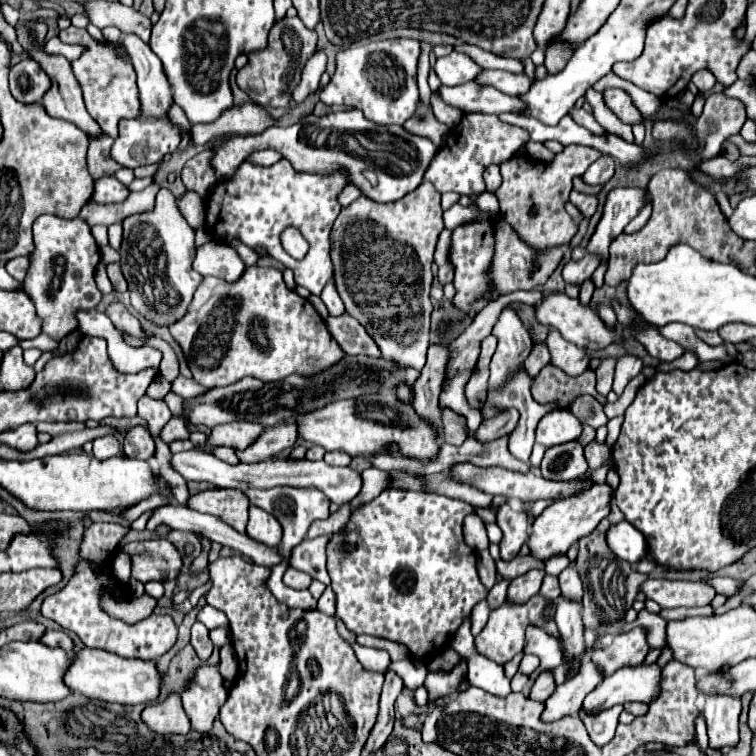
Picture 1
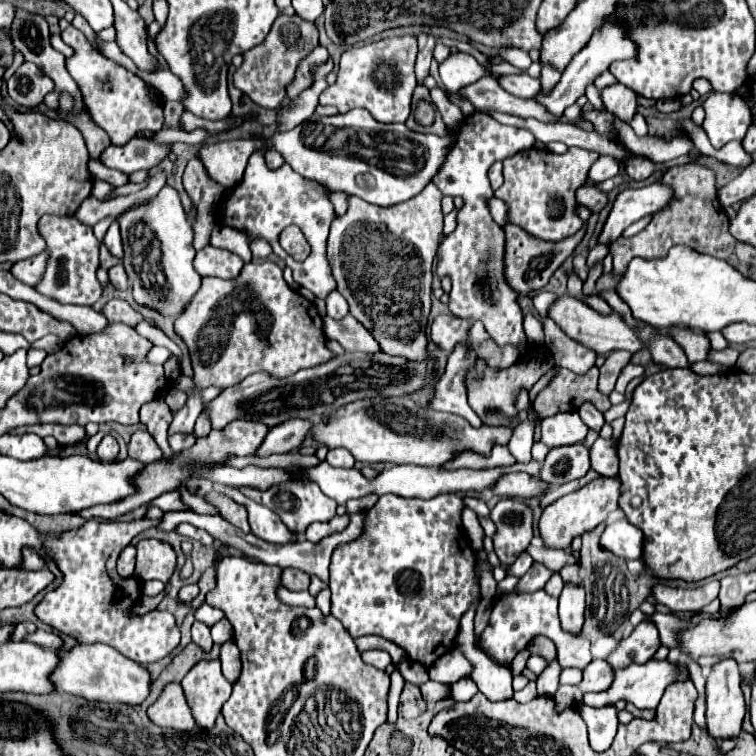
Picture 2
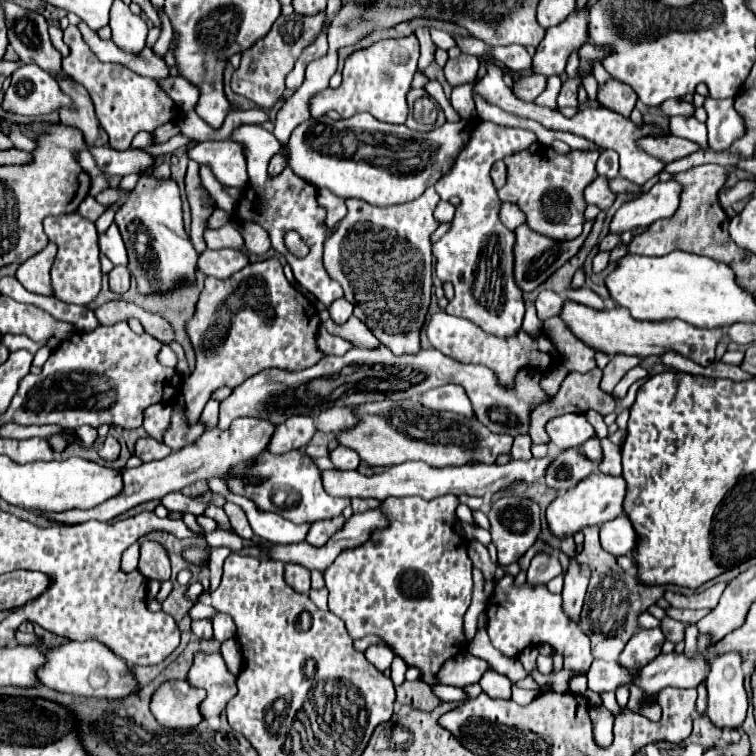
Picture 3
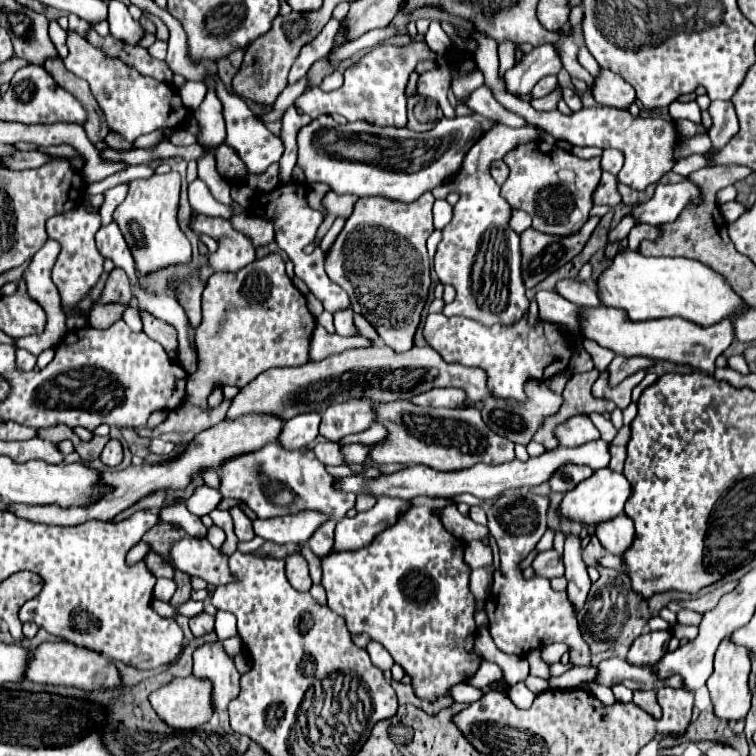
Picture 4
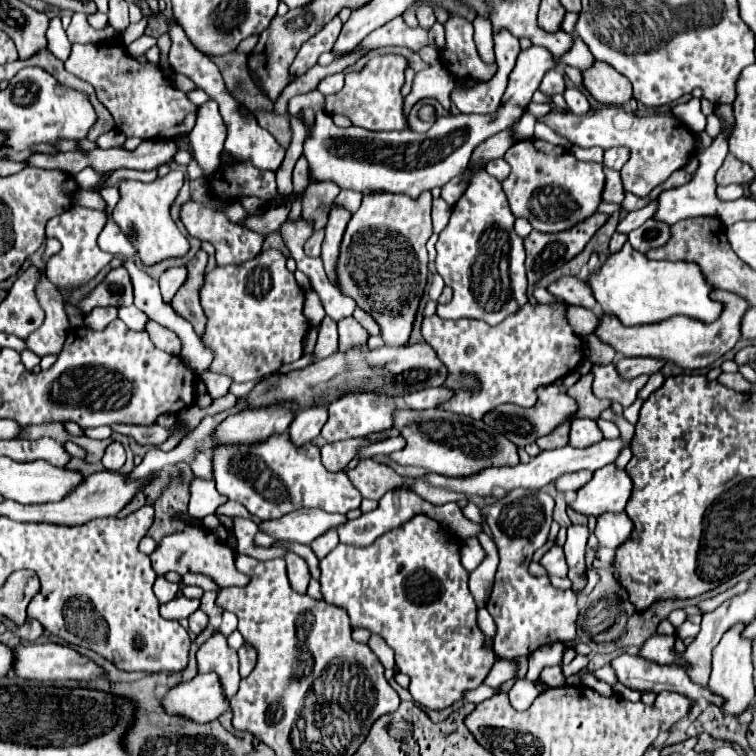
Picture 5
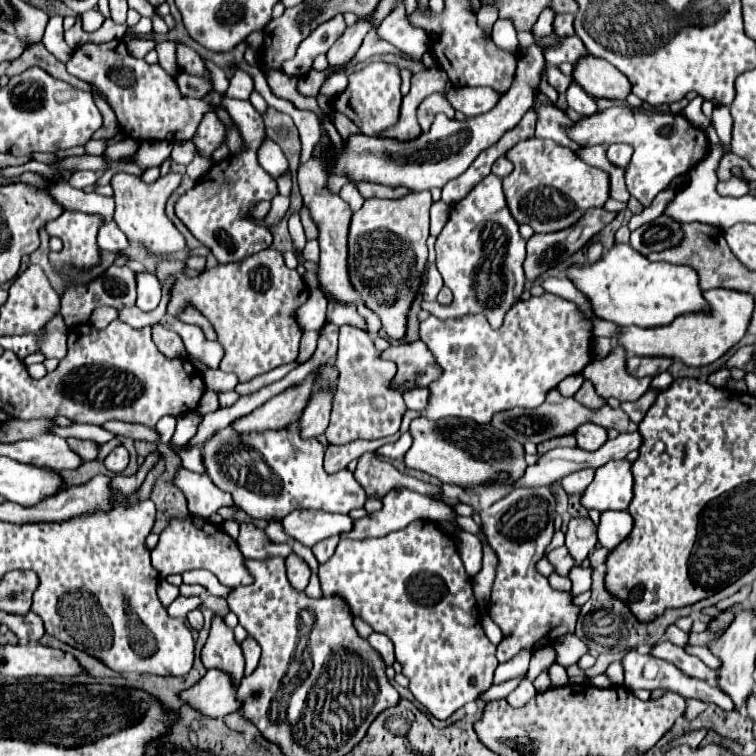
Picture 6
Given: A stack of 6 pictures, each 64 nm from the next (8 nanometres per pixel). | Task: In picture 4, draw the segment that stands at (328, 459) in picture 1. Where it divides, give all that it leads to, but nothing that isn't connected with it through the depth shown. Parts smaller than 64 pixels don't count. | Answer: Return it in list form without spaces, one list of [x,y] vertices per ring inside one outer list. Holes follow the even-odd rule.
[[[344,444],[340,448],[342,456],[344,456],[344,464],[350,466],[350,464],[362,464],[366,458],[368,458],[368,448],[362,446],[362,444]]]

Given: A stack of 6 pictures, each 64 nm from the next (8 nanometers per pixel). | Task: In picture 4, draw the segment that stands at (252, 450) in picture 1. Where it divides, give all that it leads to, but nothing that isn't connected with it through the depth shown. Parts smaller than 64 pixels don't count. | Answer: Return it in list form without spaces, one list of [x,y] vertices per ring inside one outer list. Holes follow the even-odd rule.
[[[300,414],[284,422],[282,432],[278,436],[278,444],[284,450],[296,450],[312,446],[318,436],[320,414]]]

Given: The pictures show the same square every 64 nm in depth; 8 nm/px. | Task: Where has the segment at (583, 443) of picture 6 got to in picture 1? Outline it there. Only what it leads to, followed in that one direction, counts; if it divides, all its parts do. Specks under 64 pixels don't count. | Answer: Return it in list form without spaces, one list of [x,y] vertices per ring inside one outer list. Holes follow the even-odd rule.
[[[556,410],[546,414],[538,426],[536,426],[536,442],[550,448],[556,444],[564,444],[570,440],[576,440],[582,432],[580,420],[566,412],[566,410]]]

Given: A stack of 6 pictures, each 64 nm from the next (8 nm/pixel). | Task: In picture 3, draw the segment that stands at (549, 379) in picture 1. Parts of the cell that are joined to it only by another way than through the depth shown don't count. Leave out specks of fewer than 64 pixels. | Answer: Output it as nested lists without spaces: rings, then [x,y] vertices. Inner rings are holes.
[[[594,368],[594,370],[586,372],[586,374],[570,372],[570,374],[564,378],[564,382],[560,384],[560,390],[558,390],[554,396],[550,396],[548,402],[538,404],[532,412],[529,428],[532,442],[534,444],[548,444],[548,434],[546,434],[544,426],[546,426],[546,422],[548,422],[550,418],[554,418],[554,416],[562,416],[562,414],[568,414],[568,412],[580,412],[580,414],[584,414],[588,408],[596,408],[598,414],[610,414],[610,412],[616,408],[616,404],[614,404],[614,398],[612,398],[610,394],[606,394],[606,392],[600,390],[600,386],[598,386],[598,384],[600,384],[600,378],[602,378],[602,370],[600,370],[600,368]]]

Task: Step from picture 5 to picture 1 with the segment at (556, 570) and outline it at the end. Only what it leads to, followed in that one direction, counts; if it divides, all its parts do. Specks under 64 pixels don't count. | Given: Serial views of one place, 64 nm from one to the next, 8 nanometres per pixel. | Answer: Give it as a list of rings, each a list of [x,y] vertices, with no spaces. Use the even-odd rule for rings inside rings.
[[[530,570],[530,572],[526,572],[526,574],[522,574],[522,576],[514,578],[514,580],[510,580],[506,600],[514,602],[514,604],[528,602],[528,598],[532,598],[534,594],[538,594],[542,578],[544,578],[542,570]]]

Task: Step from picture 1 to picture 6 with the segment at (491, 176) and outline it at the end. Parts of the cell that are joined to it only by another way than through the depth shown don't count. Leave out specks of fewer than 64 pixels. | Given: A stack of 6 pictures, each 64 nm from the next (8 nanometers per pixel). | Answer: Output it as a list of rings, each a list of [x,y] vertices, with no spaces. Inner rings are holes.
[[[502,156],[502,158],[498,158],[494,164],[492,164],[492,174],[496,174],[498,178],[504,178],[504,176],[508,176],[510,172],[512,172],[512,162],[506,158],[506,156]]]

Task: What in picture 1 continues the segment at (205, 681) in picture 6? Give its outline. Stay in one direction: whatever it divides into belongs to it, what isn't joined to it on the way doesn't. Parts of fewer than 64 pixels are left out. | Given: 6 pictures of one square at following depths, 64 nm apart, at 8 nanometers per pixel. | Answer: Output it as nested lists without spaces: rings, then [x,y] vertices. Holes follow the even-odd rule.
[[[172,694],[160,704],[146,706],[142,710],[142,722],[156,734],[188,734],[190,722],[182,710],[180,696]]]

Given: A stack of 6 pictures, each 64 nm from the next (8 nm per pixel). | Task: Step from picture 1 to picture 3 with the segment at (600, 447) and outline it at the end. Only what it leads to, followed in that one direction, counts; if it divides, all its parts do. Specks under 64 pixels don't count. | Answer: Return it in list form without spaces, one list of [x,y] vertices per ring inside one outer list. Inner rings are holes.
[[[608,438],[600,440],[602,446],[602,460],[600,460],[600,472],[610,474],[610,476],[620,476],[622,466],[620,466],[620,446],[610,442]]]

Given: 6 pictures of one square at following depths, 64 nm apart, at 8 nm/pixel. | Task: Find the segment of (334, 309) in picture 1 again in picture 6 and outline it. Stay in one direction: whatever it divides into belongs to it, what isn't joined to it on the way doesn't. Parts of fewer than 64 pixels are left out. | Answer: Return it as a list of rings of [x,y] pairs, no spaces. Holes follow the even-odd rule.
[[[350,324],[340,326],[340,348],[336,366],[340,370],[340,382],[336,386],[332,402],[330,424],[324,432],[326,440],[330,444],[346,444],[356,438],[372,440],[396,434],[400,428],[400,420],[406,412],[402,394],[388,386],[388,378],[392,378],[392,374],[396,372],[396,364],[378,358],[372,336],[366,330]]]

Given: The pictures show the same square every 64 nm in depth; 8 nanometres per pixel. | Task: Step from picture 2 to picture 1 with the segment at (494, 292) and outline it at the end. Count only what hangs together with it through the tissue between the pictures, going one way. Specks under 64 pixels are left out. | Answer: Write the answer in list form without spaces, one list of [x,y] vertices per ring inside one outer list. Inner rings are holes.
[[[466,112],[456,128],[450,130],[444,146],[432,156],[430,166],[424,174],[424,180],[432,182],[436,190],[440,192],[458,192],[466,194],[472,200],[476,194],[484,192],[484,180],[482,174],[490,164],[502,164],[508,158],[514,156],[514,152],[528,142],[528,136],[524,130],[504,124],[498,116],[494,114],[484,114],[484,112]],[[488,220],[470,224],[470,226],[458,226],[452,234],[452,246],[450,246],[450,262],[454,264],[454,284],[456,284],[456,296],[454,304],[462,310],[468,312],[470,302],[478,300],[480,294],[488,292],[488,278],[486,278],[486,268],[492,258],[492,224]],[[504,308],[496,326],[492,328],[492,334],[498,338],[498,348],[492,356],[492,362],[490,362],[490,384],[488,384],[488,393],[485,403],[481,408],[481,414],[484,419],[492,418],[500,409],[516,408],[520,412],[520,422],[516,426],[516,430],[510,434],[510,442],[508,442],[508,448],[510,448],[510,454],[518,460],[528,460],[530,458],[530,452],[532,452],[532,446],[534,446],[534,430],[536,430],[536,424],[538,420],[556,410],[556,408],[564,408],[560,406],[558,402],[548,402],[546,404],[538,404],[532,394],[530,394],[530,378],[524,370],[524,360],[528,358],[530,350],[532,350],[532,340],[530,340],[530,334],[528,330],[522,326],[520,318],[516,316],[514,310],[510,308]]]

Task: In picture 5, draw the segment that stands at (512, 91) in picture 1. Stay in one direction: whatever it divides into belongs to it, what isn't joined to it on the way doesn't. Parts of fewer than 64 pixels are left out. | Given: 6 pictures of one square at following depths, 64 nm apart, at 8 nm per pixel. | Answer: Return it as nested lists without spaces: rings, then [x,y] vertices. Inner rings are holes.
[[[556,68],[552,72],[548,72],[538,88],[540,92],[544,92],[546,96],[552,96],[552,94],[562,94],[564,92],[564,76],[562,76],[562,70]]]

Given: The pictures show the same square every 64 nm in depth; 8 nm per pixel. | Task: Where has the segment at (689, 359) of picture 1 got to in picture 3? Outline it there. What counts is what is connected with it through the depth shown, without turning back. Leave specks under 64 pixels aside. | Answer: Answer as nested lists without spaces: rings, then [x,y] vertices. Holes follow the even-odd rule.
[[[566,300],[562,310],[560,310],[560,318],[564,320],[564,324],[568,326],[568,330],[582,340],[584,344],[588,344],[594,350],[600,350],[604,354],[634,354],[634,356],[660,356],[666,350],[676,350],[682,356],[694,360],[700,366],[708,366],[714,362],[714,350],[716,344],[724,338],[724,330],[702,330],[696,328],[692,324],[680,322],[680,320],[672,320],[672,322],[636,322],[628,310],[618,308],[618,306],[608,306],[606,310],[594,310],[588,308],[584,304],[578,304],[574,300]]]

